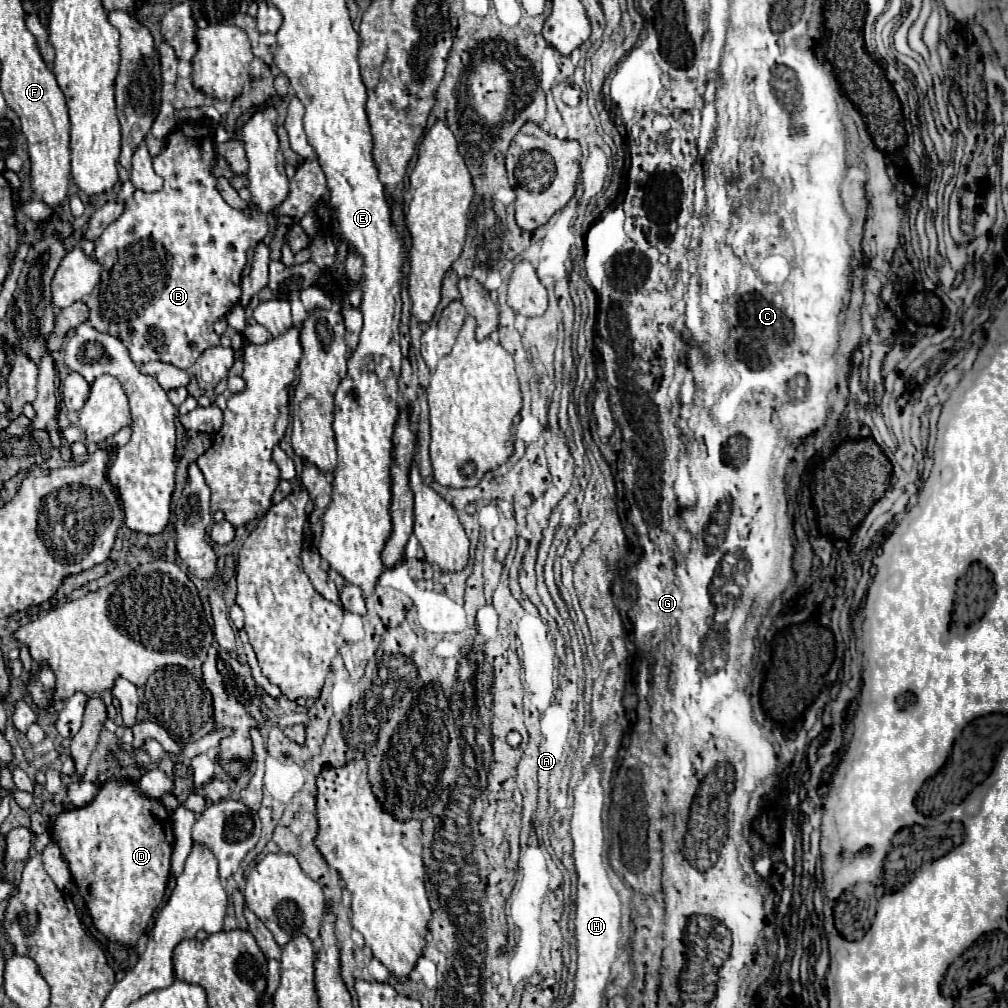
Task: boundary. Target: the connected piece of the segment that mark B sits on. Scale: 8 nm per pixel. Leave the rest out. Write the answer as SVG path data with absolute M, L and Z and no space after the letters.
M183 123L177 125L165 141L165 149L153 159L153 169L159 177L163 177L163 189L157 193L145 193L145 191L135 191L133 199L127 201L127 207L123 211L123 215L111 223L103 235L97 239L97 247L93 253L93 259L103 267L101 269L101 279L95 285L95 291L85 299L85 305L89 307L89 323L91 327L95 327L101 333L109 333L113 337L119 337L123 341L123 345L129 349L131 359L141 365L141 363L149 363L149 361L163 361L163 363L171 363L179 369L191 369L195 359L209 347L219 347L219 335L213 331L213 323L225 315L237 301L239 301L239 281L241 281L241 271L245 269L247 263L247 252L254 249L257 243L267 235L269 227L267 227L267 215L255 207L249 209L233 209L231 205L227 205L223 201L223 197L219 195L215 183L217 177L213 175L211 167L215 161L215 141L213 141L213 133L209 131L209 127L199 127L199 125L191 125L191 123Z

